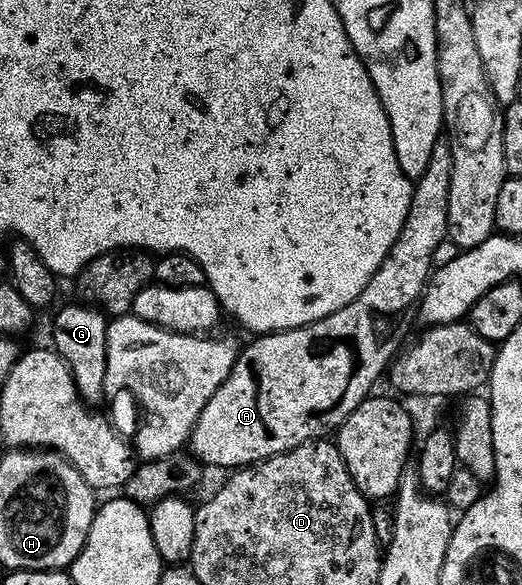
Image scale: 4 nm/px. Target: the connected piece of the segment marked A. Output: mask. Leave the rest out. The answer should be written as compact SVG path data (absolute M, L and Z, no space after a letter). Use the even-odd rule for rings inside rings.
M440 140L436 142L433 152L429 156L429 164L414 183L409 212L405 216L405 224L401 228L401 232L397 236L393 248L387 253L387 258L377 268L377 272L369 280L369 284L365 286L348 306L337 308L337 312L333 312L329 316L325 316L308 326L298 326L292 330L276 330L269 334L260 334L252 337L252 342L247 347L244 345L240 349L239 357L236 358L229 376L223 381L221 388L217 388L217 392L213 396L209 396L209 404L205 404L205 408L201 410L201 416L197 416L197 424L191 430L191 437L189 439L190 453L194 454L203 463L204 467L231 466L227 468L242 468L253 466L257 462L264 462L266 458L272 458L278 454L289 452L298 446L304 446L307 442L326 439L328 436L334 435L338 431L340 424L349 416L349 412L353 412L353 408L357 408L357 404L365 401L372 391L374 391L371 389L374 388L375 381L382 374L384 377L385 371L390 367L393 359L400 353L401 347L404 345L403 337L406 336L407 329L411 326L411 321L413 323L416 321L419 300L423 297L423 289L427 287L427 279L433 273L431 257L434 254L434 249L448 237L447 201L449 200L449 184L451 183L451 173L453 172L451 147L452 143L450 141Z

